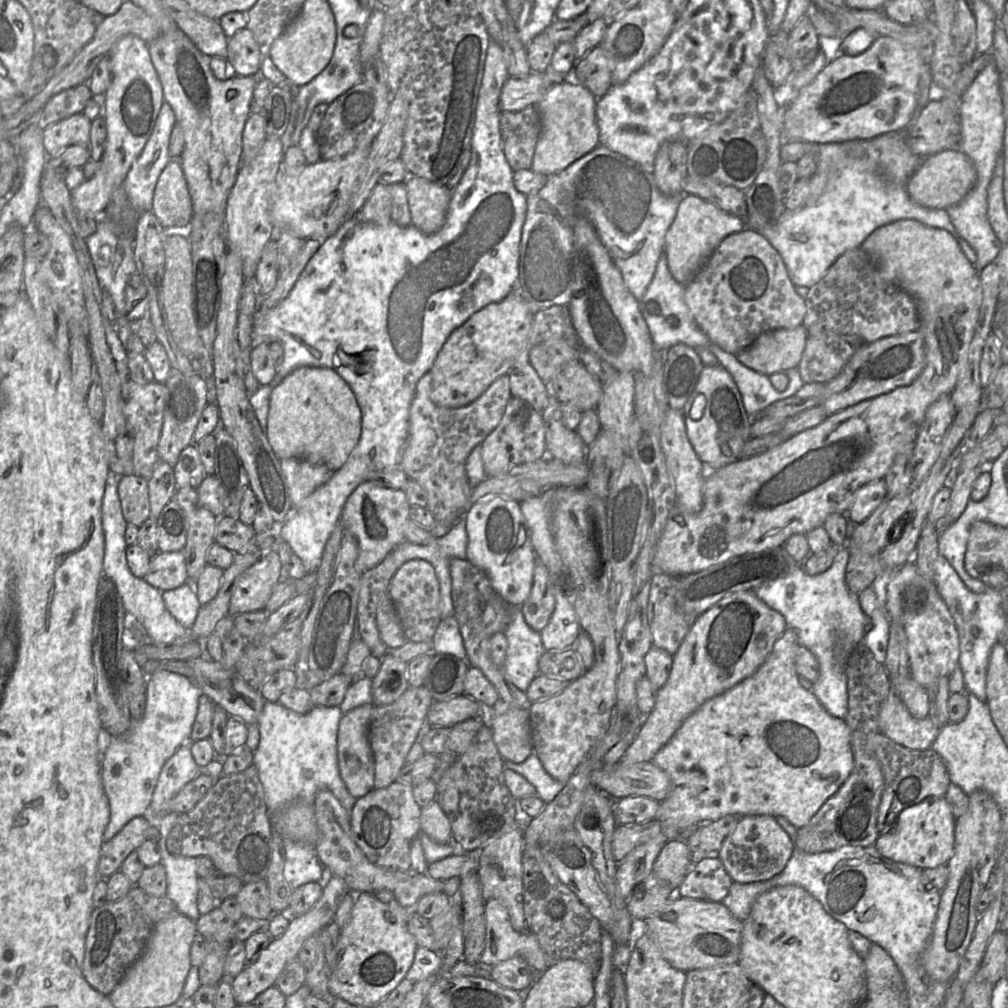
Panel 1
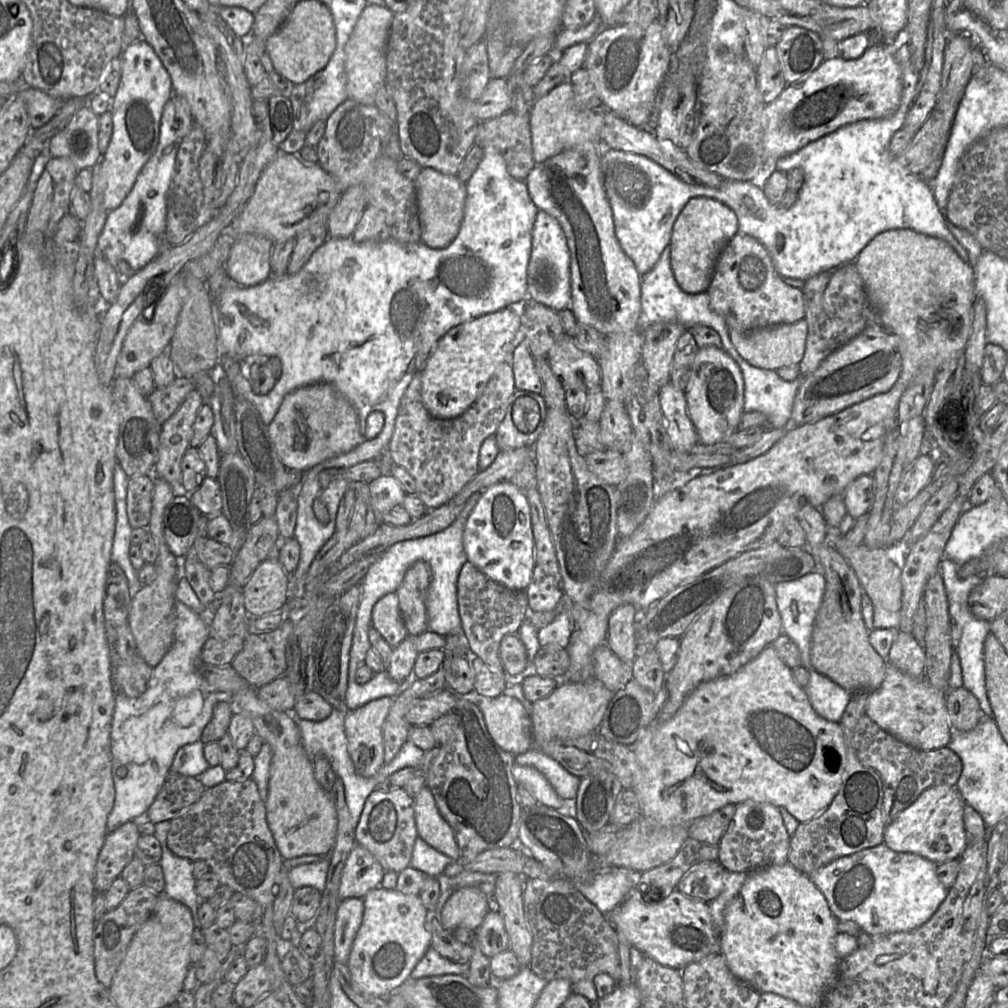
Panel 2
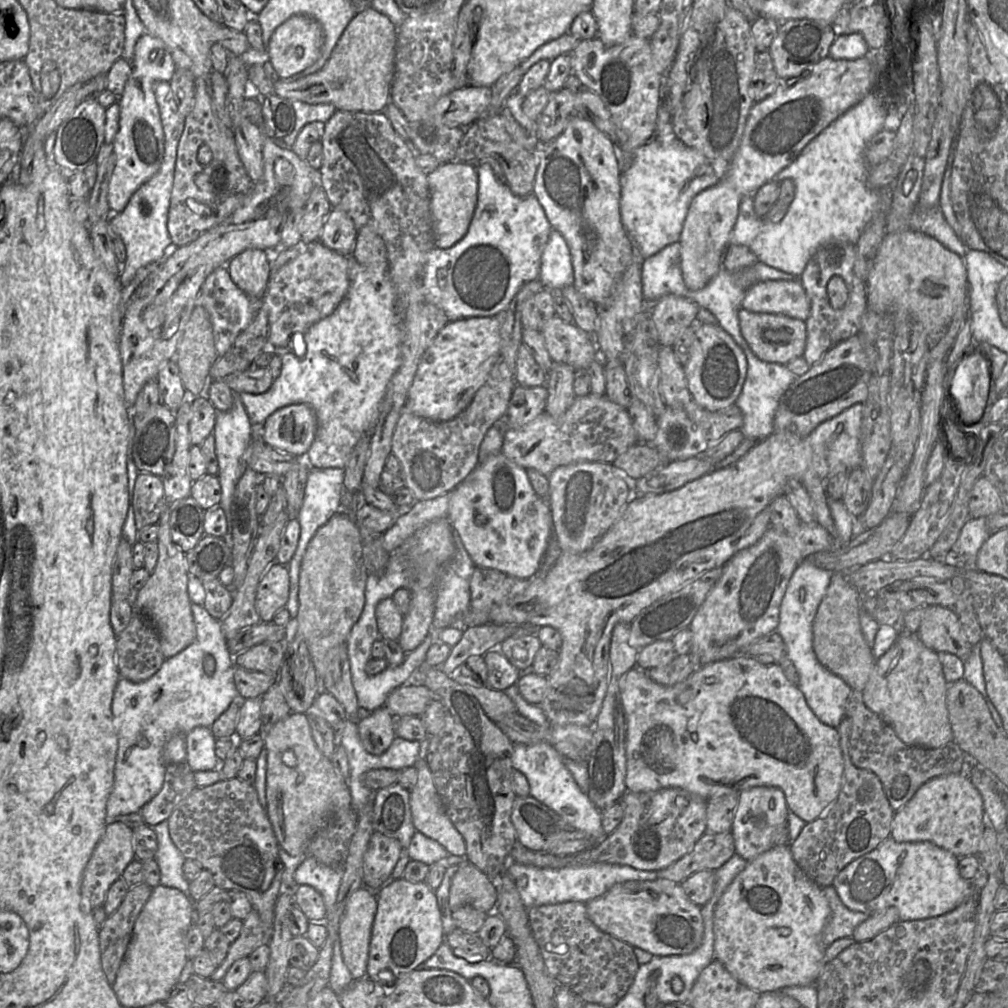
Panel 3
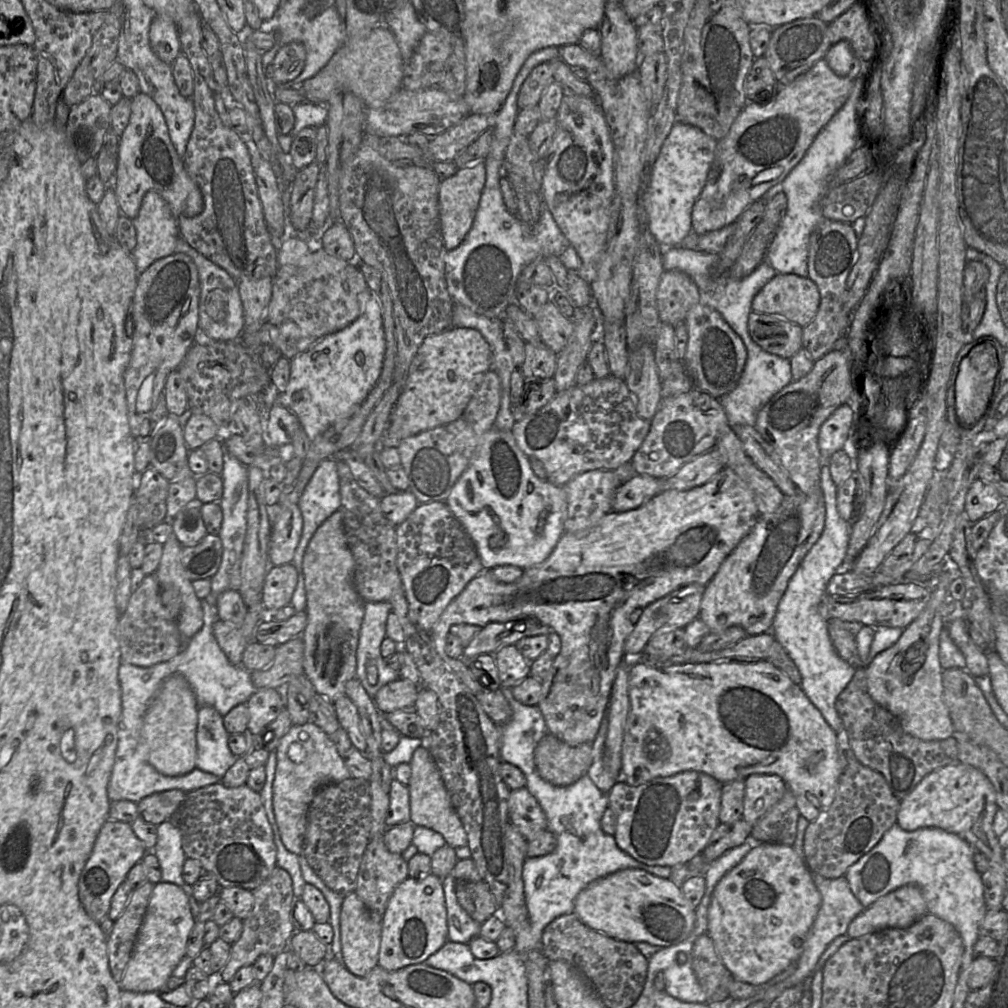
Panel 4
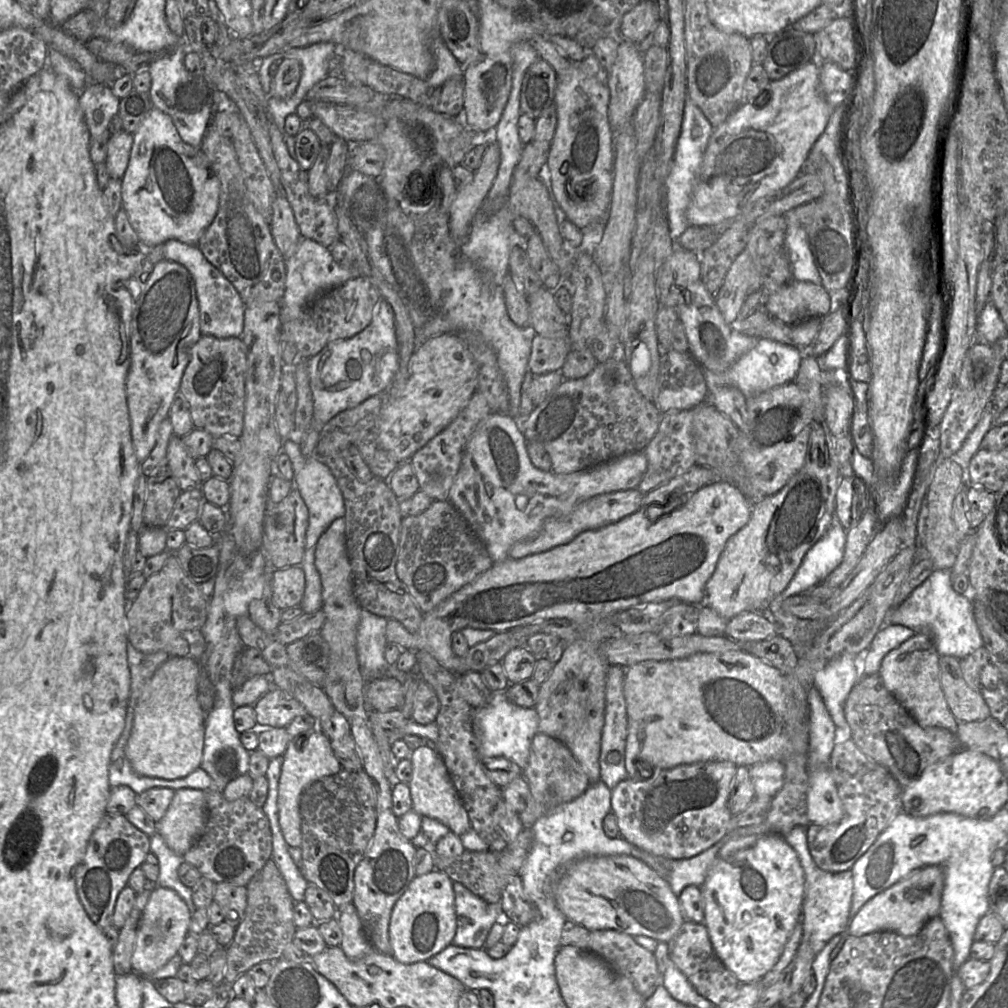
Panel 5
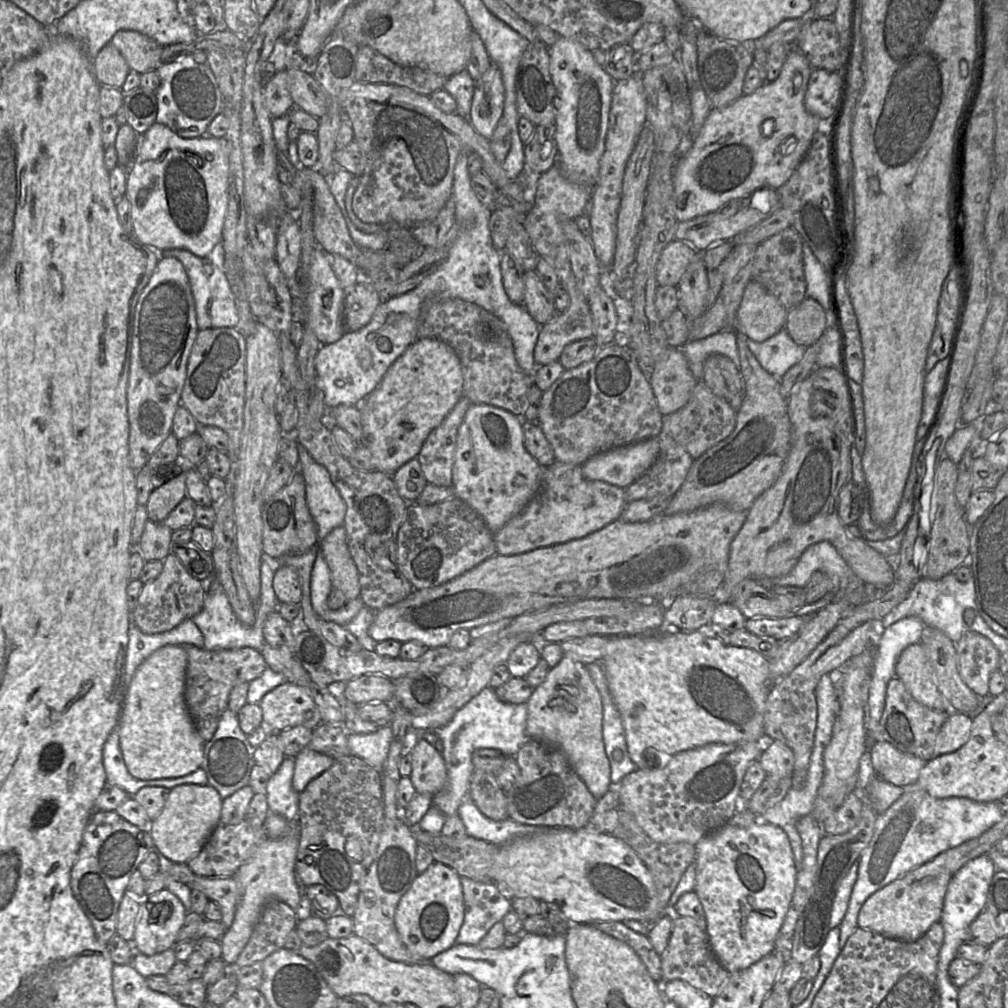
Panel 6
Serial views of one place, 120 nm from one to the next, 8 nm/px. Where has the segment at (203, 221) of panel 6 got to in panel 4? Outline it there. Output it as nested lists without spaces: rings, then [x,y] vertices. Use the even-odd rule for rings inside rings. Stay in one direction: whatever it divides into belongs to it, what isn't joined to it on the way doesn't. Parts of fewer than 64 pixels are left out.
[[[141,91],[132,98],[130,120],[119,140],[118,165],[113,189],[121,215],[131,220],[134,220],[139,214],[143,197],[148,191],[157,192],[168,203],[175,218],[197,216],[204,208],[201,190],[184,168],[183,158],[178,155],[170,139],[168,126],[160,107],[149,95]]]

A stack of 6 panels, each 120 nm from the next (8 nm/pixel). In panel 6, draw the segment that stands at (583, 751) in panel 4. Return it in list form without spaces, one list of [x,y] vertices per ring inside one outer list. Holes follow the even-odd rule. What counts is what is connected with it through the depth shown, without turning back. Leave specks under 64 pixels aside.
[[[528,739],[515,759],[520,775],[513,788],[506,792],[510,819],[544,828],[580,829],[587,826],[597,800],[560,750],[539,740]]]

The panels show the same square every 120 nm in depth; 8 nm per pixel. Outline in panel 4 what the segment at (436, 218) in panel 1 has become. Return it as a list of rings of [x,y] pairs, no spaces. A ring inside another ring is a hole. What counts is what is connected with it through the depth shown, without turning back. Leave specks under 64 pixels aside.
[[[485,162],[471,164],[451,177],[441,180],[439,186],[439,213],[441,233],[448,251],[459,246],[470,231],[486,181]]]

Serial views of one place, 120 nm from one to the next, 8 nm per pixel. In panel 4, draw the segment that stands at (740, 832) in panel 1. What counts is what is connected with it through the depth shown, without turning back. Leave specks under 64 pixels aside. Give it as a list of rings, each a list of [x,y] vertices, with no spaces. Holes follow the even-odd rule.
[[[752,774],[745,779],[742,819],[752,827],[785,794],[787,785],[774,774]]]

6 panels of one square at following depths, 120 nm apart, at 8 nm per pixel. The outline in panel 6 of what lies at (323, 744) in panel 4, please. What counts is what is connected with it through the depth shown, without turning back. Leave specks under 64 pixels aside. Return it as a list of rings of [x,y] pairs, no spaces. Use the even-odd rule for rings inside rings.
[[[305,747],[295,757],[292,786],[301,793],[307,784],[322,772],[329,769],[334,763],[331,756],[316,752]]]

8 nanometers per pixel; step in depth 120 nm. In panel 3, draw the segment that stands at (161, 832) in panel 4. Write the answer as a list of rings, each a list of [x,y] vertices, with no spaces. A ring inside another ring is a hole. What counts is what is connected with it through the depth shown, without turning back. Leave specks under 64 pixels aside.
[[[164,821],[152,828],[157,836],[158,847],[154,859],[160,869],[160,884],[183,892],[188,898],[193,912],[196,913],[198,901],[192,898],[189,890],[190,882],[185,879],[183,873],[186,859],[170,838],[168,822]]]

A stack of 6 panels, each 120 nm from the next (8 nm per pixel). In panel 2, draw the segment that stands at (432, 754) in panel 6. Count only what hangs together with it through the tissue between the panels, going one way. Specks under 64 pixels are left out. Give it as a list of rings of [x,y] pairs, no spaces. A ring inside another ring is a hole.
[[[423,787],[413,800],[418,836],[437,851],[461,862],[453,830],[441,816],[430,788]]]

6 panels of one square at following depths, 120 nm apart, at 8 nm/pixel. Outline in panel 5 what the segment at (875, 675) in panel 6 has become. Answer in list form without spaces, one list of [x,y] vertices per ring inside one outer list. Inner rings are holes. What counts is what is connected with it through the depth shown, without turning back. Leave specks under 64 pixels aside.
[[[885,624],[875,635],[865,660],[865,674],[878,674],[883,658],[893,649],[915,635],[904,625]]]

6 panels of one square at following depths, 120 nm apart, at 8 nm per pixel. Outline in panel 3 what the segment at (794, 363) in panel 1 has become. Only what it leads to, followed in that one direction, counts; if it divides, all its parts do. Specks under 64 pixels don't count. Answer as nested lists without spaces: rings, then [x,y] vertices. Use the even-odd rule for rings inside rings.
[[[743,308],[738,311],[738,319],[742,336],[760,360],[786,365],[803,356],[807,334],[805,321],[777,314],[753,313]]]

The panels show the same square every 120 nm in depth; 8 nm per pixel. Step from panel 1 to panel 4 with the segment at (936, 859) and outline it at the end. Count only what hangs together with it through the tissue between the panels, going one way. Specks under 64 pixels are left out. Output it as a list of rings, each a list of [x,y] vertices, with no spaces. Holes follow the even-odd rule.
[[[960,761],[940,767],[926,775],[903,800],[896,823],[905,831],[936,827],[957,834],[976,851],[985,854],[989,862],[1002,866],[1007,872],[999,837],[993,830],[997,810],[994,787],[979,769]]]

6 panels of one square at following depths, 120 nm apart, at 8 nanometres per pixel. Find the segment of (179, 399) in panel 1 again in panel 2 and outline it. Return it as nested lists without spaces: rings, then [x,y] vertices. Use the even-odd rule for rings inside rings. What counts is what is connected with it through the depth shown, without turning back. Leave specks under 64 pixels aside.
[[[197,389],[191,391],[179,408],[162,424],[157,458],[153,470],[153,476],[167,481],[176,492],[181,491],[182,469],[181,462],[184,453],[190,446],[193,436],[194,422],[200,407],[205,403],[205,400]]]

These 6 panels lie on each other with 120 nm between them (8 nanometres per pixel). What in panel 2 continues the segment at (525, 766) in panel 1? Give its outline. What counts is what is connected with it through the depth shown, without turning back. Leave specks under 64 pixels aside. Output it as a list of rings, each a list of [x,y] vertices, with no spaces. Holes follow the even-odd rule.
[[[536,747],[515,757],[515,763],[540,771],[563,799],[575,800],[581,778],[568,772],[559,762]]]

